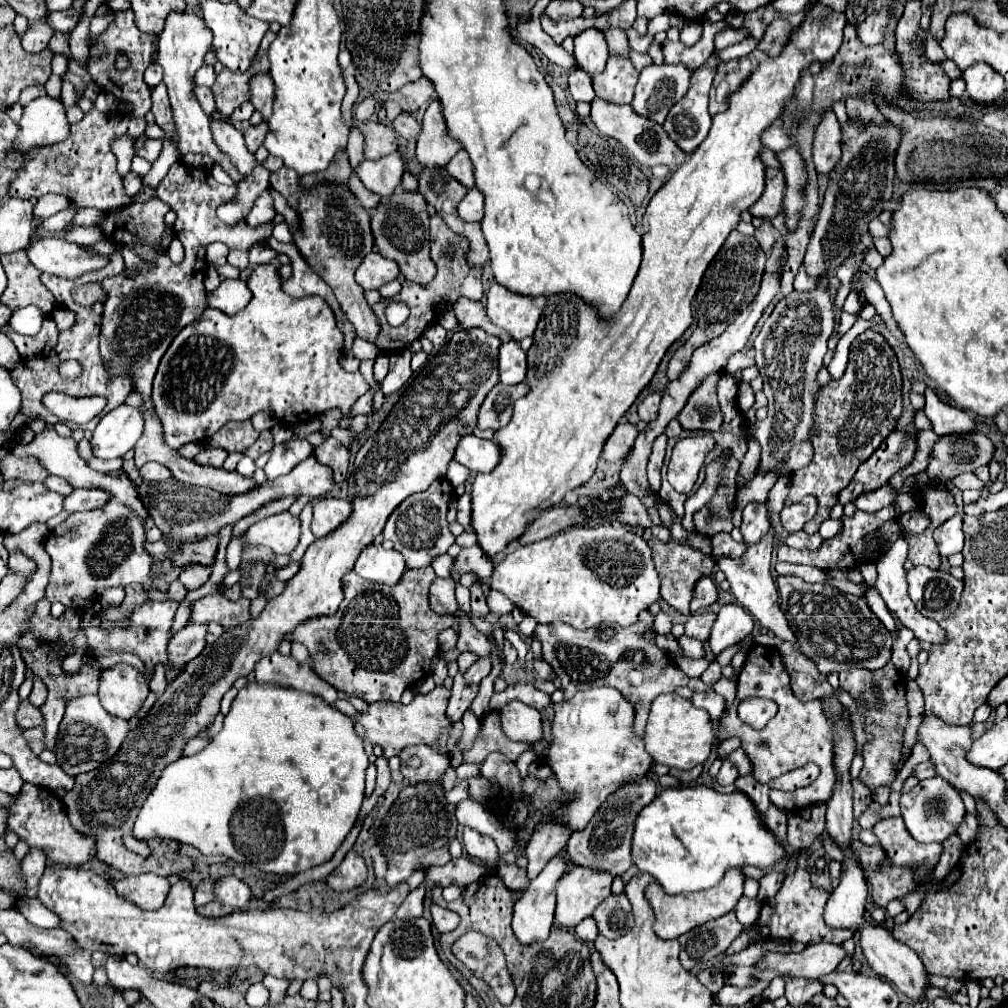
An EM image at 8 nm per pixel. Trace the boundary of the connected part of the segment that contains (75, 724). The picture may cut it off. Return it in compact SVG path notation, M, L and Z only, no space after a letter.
M83 695L73 701L67 701L67 711L61 721L59 737L55 745L57 763L69 777L93 771L117 753L127 733L129 733L129 721L109 715L103 709L97 695Z

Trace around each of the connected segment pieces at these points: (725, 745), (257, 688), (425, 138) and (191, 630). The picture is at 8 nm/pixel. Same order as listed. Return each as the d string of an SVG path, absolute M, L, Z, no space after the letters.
M731 737L729 739L724 740L717 747L717 750L716 750L717 758L721 760L725 760L725 757L729 753L739 748L740 746L741 746L741 741L737 737Z
M251 681L237 693L237 697L231 705L231 711L225 715L223 729L209 741L209 745L195 755L179 757L175 763L171 763L163 769L155 789L149 793L147 801L143 803L143 807L139 811L133 833L135 833L135 839L153 839L157 835L163 839L175 839L183 845L197 847L203 855L225 855L237 863L253 865L255 869L259 869L267 875L293 877L301 871L307 871L311 867L331 861L335 851L341 847L341 843L349 835L351 827L355 825L361 803L365 799L365 771L367 771L367 767L369 767L369 757L365 753L363 739L357 735L357 731L353 729L353 723L347 715L343 715L335 707L327 705L321 697L315 697L315 695L309 695L303 691L295 691L295 689L285 689L275 683Z
M435 99L423 117L423 133L417 139L417 161L425 167L445 167L461 149L461 141L449 135L441 101Z
M187 625L181 631L177 631L169 645L167 645L167 655L169 655L169 665L175 669L185 667L189 659L195 659L203 649L205 649L205 633L207 625Z

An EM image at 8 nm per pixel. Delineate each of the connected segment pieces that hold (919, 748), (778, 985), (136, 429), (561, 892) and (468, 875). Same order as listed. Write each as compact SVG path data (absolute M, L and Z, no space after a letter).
M917 740L910 757L907 759L901 771L897 774L897 779L892 783L891 789L900 791L904 781L911 775L913 769L920 763L928 761L930 755L926 748Z
M775 977L775 979L769 983L769 987L763 991L763 999L775 1001L775 999L781 997L783 993L785 993L785 981L783 981L781 977Z
M119 405L109 411L93 431L93 451L99 459L123 457L143 435L143 413L135 407Z
M571 865L569 871L567 871L567 875L557 883L555 923L561 925L561 927L565 927L565 929L577 927L611 893L611 883L613 883L613 875L609 871L599 871L599 869L591 869L591 867Z
M463 853L459 859L449 861L445 867L429 867L425 871L425 883L439 881L445 887L451 881L457 881L459 885L465 887L477 881L477 873L485 873L485 867L477 859Z

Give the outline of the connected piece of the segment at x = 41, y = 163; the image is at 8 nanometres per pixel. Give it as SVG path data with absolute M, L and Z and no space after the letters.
M91 109L85 117L71 125L71 133L65 141L31 147L21 153L21 167L11 181L7 197L29 199L41 197L47 193L65 195L71 201L77 201L77 207L97 207L97 209L115 209L131 203L131 197L125 195L123 181L117 173L117 157L111 151L111 143L121 135L139 137L145 131L145 119L133 119L133 115L123 113L101 113Z

